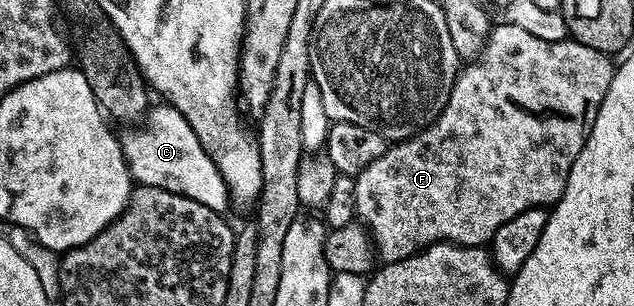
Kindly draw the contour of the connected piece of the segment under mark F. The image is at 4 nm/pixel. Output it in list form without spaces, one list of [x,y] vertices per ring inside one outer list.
[[[508,23],[500,24],[495,27],[493,25],[488,30],[487,40],[484,42],[484,49],[481,50],[480,56],[476,60],[470,60],[464,66],[466,69],[458,75],[457,82],[454,83],[453,90],[449,93],[449,98],[447,98],[447,93],[443,104],[440,106],[437,120],[432,125],[425,126],[421,132],[413,134],[412,137],[390,144],[378,158],[370,162],[355,177],[353,190],[355,191],[355,207],[357,208],[356,216],[367,226],[376,252],[382,262],[402,261],[410,257],[412,253],[423,250],[428,245],[438,243],[464,245],[466,247],[484,246],[486,241],[492,238],[494,230],[499,228],[500,225],[515,219],[515,215],[519,215],[528,209],[552,207],[563,193],[565,176],[569,173],[569,165],[573,161],[573,156],[581,150],[581,144],[585,141],[587,118],[591,113],[589,101],[599,103],[603,99],[603,95],[613,78],[614,58],[608,53],[595,51],[595,47],[587,47],[572,39],[563,41],[535,39],[535,35],[523,31],[523,27],[515,27]]]

